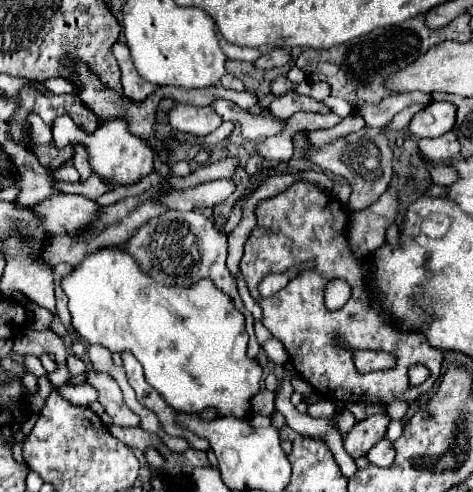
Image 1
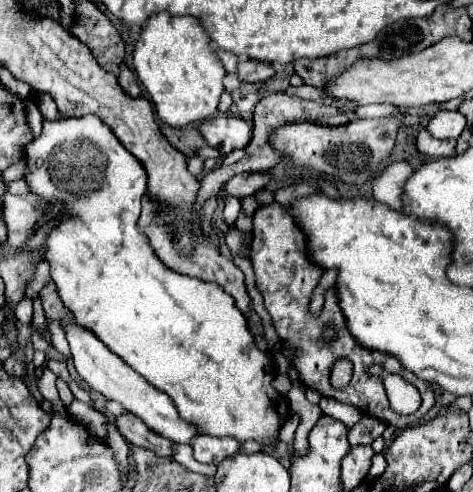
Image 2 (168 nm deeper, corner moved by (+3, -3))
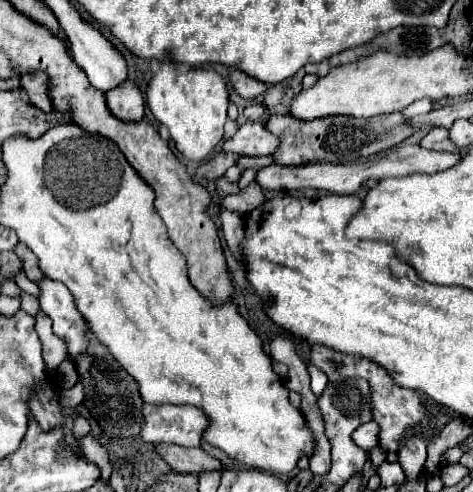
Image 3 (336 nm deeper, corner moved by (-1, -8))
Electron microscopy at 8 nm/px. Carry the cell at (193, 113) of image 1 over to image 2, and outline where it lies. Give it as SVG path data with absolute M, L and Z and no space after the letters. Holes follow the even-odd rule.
M222 113L202 121L198 125L198 131L204 137L204 141L220 153L242 149L250 141L250 125L244 119Z

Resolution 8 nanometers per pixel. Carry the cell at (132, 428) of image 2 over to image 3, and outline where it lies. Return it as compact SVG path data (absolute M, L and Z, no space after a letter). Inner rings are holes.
M154 446L156 452L180 474L200 474L206 470L224 470L224 464L216 458L210 458L202 448L184 448L184 446Z

